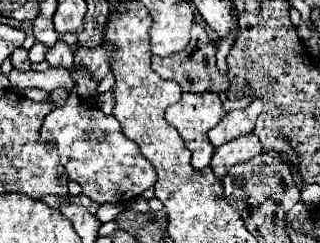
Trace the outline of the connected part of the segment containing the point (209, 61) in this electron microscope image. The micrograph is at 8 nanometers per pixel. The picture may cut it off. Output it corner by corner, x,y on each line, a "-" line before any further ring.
195,23
193,29
191,29
191,43
185,51
181,53
175,53
171,57
157,57
153,55
151,59
151,67
163,77
163,79
173,79
181,85
183,91
189,91
189,93
205,93
205,91
211,91
211,93
227,93
229,89
229,75
227,73
221,73
215,65
215,53
217,53
217,47
219,43
215,39
209,37
209,31

